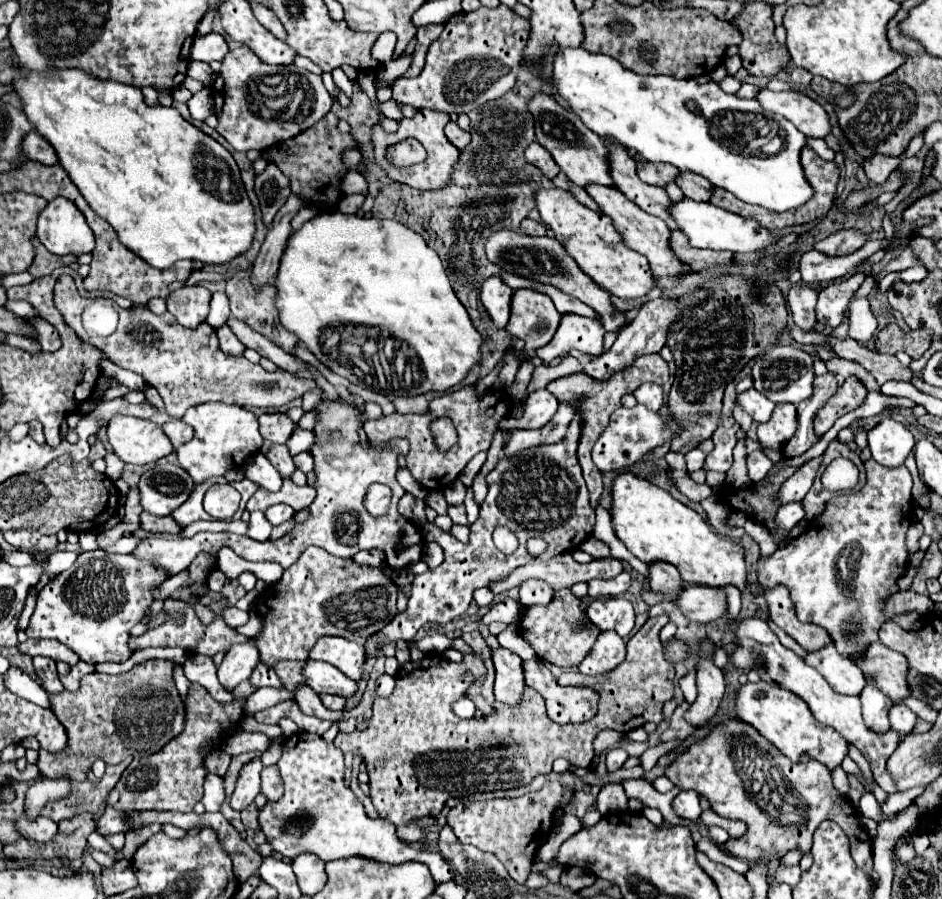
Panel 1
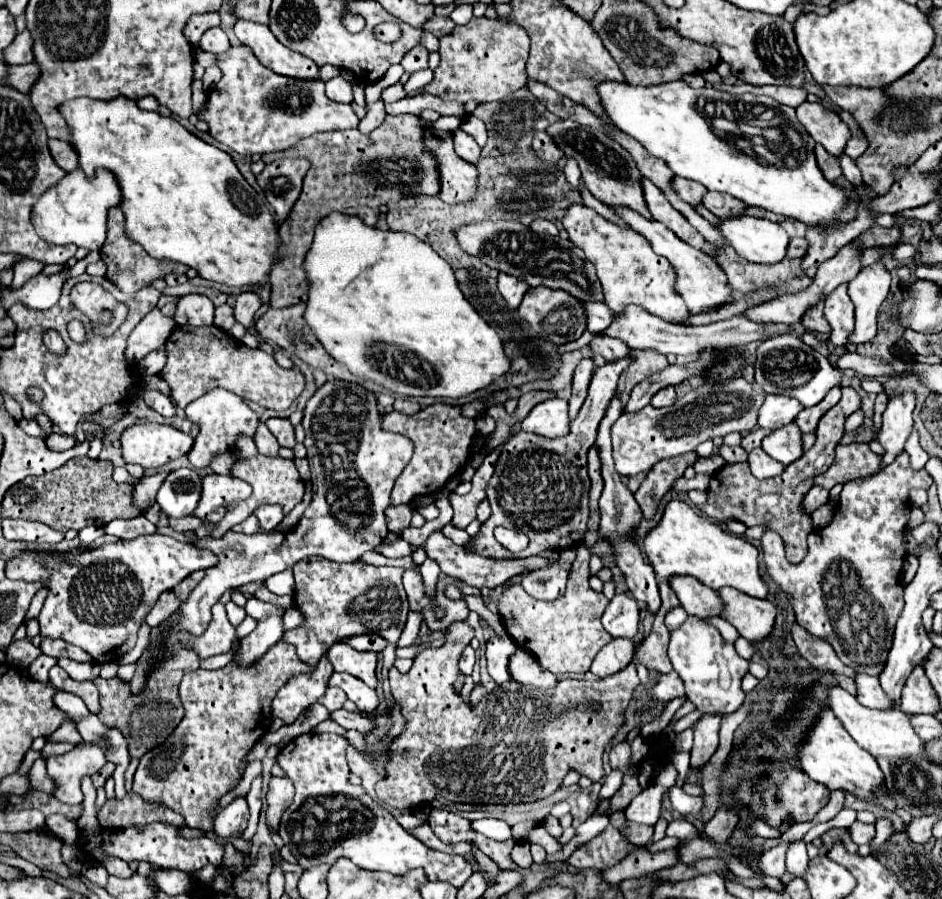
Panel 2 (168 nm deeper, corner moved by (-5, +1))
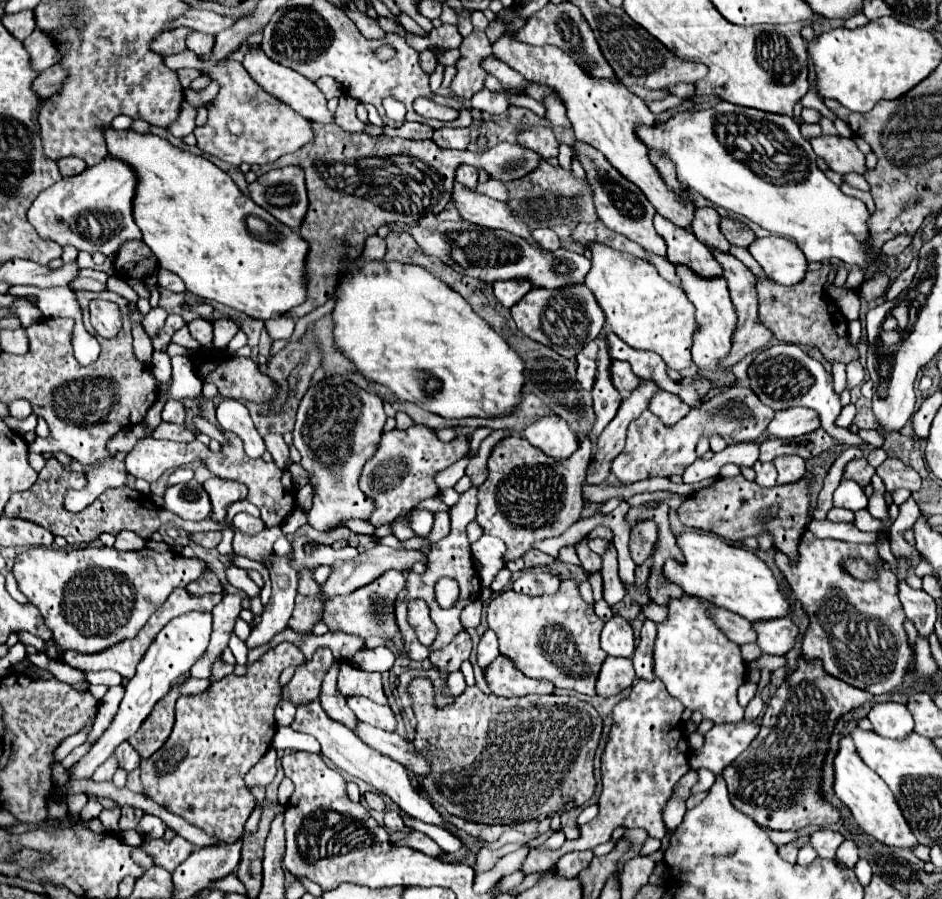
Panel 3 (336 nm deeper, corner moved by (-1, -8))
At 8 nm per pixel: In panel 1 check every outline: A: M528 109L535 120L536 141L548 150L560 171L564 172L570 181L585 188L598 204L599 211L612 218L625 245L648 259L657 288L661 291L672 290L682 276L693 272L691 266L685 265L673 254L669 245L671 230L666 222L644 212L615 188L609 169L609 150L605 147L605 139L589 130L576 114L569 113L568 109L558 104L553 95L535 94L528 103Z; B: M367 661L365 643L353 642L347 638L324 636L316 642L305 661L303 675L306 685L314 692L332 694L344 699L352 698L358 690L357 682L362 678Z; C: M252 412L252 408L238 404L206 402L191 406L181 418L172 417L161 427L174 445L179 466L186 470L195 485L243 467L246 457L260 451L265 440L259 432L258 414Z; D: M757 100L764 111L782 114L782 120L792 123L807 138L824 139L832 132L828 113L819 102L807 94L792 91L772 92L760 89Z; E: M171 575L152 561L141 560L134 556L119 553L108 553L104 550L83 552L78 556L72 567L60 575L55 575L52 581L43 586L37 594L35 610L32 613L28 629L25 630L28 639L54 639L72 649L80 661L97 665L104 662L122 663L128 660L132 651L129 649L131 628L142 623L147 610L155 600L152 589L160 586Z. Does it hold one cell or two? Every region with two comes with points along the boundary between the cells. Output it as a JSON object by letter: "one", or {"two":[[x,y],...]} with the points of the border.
{"A":{"two":[[584,187],[588,184],[597,183],[614,188]]},"B":{"two":[[309,659],[325,661],[328,664],[334,665],[356,682]]},"C":{"two":[[180,418],[192,428],[193,435],[188,441],[175,449]]},"D":"one","E":"one"}

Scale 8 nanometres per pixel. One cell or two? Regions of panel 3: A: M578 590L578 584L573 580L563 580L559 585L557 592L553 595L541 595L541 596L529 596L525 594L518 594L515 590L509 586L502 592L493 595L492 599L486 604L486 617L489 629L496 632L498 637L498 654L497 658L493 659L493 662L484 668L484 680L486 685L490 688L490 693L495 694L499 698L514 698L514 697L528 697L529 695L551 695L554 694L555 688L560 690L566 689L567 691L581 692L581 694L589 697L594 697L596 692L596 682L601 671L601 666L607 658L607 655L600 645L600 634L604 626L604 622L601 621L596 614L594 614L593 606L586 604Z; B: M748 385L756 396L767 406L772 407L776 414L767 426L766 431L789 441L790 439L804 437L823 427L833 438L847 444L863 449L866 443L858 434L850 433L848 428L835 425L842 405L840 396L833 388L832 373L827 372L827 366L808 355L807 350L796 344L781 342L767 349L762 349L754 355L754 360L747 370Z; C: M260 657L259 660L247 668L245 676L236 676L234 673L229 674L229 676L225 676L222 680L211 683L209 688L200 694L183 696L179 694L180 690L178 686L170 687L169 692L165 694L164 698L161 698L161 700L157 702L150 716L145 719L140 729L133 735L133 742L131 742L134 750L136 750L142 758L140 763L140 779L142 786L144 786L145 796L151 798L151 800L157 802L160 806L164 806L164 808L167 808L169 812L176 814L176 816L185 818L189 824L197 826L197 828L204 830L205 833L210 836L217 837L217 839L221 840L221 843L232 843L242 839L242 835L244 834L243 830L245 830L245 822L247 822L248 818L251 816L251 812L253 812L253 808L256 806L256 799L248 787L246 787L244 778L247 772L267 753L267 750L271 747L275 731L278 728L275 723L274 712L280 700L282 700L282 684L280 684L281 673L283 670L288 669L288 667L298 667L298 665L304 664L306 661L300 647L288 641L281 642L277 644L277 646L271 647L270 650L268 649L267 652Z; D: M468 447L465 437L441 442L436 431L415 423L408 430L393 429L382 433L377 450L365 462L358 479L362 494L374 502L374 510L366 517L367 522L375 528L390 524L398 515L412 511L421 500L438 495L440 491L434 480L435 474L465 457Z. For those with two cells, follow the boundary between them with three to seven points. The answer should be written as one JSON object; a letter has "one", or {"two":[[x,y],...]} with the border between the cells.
{"A":{"two":[[500,656],[503,655],[507,658],[527,677],[548,679],[555,687]]},"B":{"two":[[776,411],[794,406],[811,408],[819,415],[821,427]]},"C":{"two":[[179,694],[175,701],[174,722],[168,737],[160,748],[142,759]]},"D":"one"}

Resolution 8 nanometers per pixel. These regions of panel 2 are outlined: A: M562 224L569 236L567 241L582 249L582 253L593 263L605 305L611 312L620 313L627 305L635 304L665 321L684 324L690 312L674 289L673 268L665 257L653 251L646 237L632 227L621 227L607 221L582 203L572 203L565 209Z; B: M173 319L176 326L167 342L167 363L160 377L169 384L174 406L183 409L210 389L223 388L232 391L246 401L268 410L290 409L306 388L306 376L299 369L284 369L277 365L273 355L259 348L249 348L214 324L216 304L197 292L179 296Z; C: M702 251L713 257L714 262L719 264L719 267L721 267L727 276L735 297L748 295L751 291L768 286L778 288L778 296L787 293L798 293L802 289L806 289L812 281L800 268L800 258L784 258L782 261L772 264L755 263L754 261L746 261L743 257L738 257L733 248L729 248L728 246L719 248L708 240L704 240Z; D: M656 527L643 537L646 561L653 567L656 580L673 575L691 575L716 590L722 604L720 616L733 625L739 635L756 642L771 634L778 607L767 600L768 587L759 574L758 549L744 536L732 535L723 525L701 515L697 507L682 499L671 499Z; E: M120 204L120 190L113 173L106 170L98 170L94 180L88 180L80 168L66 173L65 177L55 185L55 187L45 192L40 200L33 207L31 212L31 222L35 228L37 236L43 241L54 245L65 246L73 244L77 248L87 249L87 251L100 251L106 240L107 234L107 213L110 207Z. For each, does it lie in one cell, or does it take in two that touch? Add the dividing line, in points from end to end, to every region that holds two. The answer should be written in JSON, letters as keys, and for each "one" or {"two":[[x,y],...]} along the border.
{"A":"one","B":{"two":[[176,325],[195,325],[214,325]]},"C":"one","D":{"two":[[716,590],[722,586],[731,586],[750,596],[765,598]]},"E":"one"}

